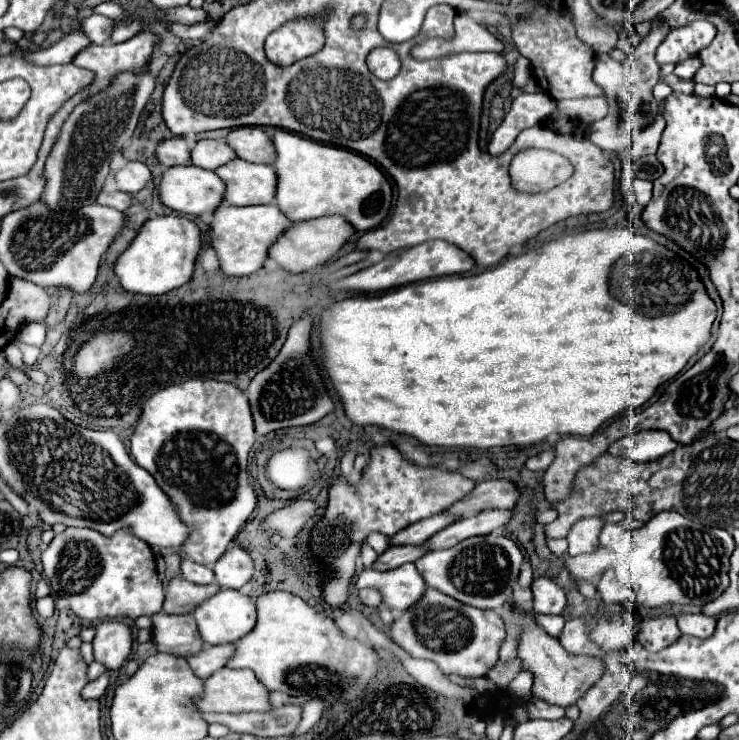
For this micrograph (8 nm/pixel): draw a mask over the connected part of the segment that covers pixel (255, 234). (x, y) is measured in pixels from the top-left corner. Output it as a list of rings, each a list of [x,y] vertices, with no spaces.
[[[222,204],[214,212],[214,220],[210,224],[212,228],[212,246],[218,254],[220,268],[228,276],[248,276],[252,272],[258,272],[264,266],[264,260],[268,258],[268,248],[278,240],[278,236],[288,228],[290,220],[280,212],[276,204],[266,206],[230,206]]]

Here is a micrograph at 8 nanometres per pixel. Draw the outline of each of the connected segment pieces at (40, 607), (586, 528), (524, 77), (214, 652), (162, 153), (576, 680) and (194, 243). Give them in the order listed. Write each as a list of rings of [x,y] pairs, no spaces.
[[[50,596],[40,598],[40,600],[36,602],[36,610],[38,610],[38,614],[40,614],[42,618],[50,618],[50,616],[54,614],[54,600],[52,600]]]
[[[584,518],[576,526],[572,526],[572,532],[568,532],[568,552],[570,556],[578,554],[590,554],[598,550],[598,534],[602,530],[604,522],[602,518]]]
[[[519,57],[514,65],[513,84],[521,88],[532,78],[532,65],[527,58]]]
[[[224,644],[220,648],[216,646],[206,646],[204,652],[200,652],[200,656],[192,656],[188,660],[188,664],[194,668],[196,676],[200,678],[210,678],[214,672],[218,672],[220,668],[226,666],[226,662],[230,660],[230,656],[234,654],[236,646],[234,644]]]
[[[170,138],[170,140],[164,140],[158,144],[156,156],[158,156],[160,164],[166,168],[190,164],[190,146],[184,138]]]
[[[506,602],[502,606],[502,618],[506,624],[514,624],[520,630],[518,634],[518,658],[522,662],[522,670],[530,672],[534,678],[534,686],[532,686],[532,694],[536,698],[542,698],[550,704],[558,704],[562,708],[576,704],[576,700],[602,676],[602,664],[596,658],[586,658],[586,656],[572,656],[568,654],[560,640],[546,634],[534,620],[534,616],[530,612],[526,612],[526,608],[522,606],[514,606],[512,602]]]
[[[156,216],[150,218],[128,246],[128,250],[116,260],[114,272],[120,284],[128,292],[136,294],[166,294],[182,284],[190,282],[194,274],[194,262],[200,252],[200,228],[184,216]]]

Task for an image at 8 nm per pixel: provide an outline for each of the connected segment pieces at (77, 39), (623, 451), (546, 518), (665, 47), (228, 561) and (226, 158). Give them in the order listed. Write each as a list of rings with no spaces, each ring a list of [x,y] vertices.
[[[78,28],[74,32],[70,32],[68,36],[64,36],[58,44],[46,48],[46,50],[34,50],[34,52],[26,52],[26,58],[34,64],[68,64],[74,60],[74,56],[88,48],[92,42],[90,38]]]
[[[642,430],[616,440],[610,444],[608,452],[614,456],[628,456],[636,462],[648,462],[672,452],[676,446],[678,444],[664,430]]]
[[[534,508],[534,520],[536,520],[536,524],[540,524],[540,526],[546,526],[546,524],[554,522],[554,520],[556,520],[556,514],[558,514],[558,512],[554,512],[554,508],[546,508],[546,510]]]
[[[692,22],[682,28],[674,28],[666,40],[660,44],[656,52],[656,60],[660,64],[672,62],[678,64],[690,56],[696,56],[702,48],[706,48],[716,36],[716,26],[710,22]]]
[[[232,548],[216,564],[214,574],[222,588],[242,588],[254,576],[254,562],[242,548]]]
[[[198,140],[192,148],[192,164],[204,170],[216,170],[236,158],[236,152],[216,140]]]

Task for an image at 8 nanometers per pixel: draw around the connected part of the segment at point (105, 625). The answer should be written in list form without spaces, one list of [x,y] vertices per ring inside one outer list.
[[[106,620],[96,626],[94,656],[108,670],[118,670],[132,650],[132,630],[118,620]]]

